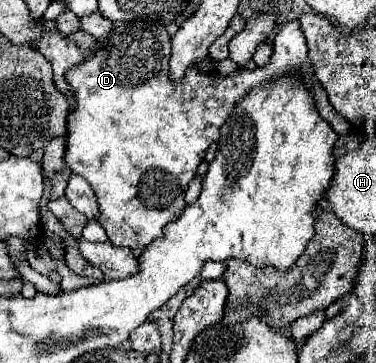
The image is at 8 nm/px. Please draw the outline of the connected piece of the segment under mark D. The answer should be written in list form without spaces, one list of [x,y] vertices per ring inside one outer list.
[[[149,18],[119,24],[117,30],[107,38],[103,48],[99,48],[85,64],[71,68],[65,78],[69,86],[77,94],[77,108],[67,118],[67,152],[65,162],[71,172],[83,176],[99,202],[99,224],[105,228],[111,244],[127,246],[133,250],[135,256],[141,256],[145,246],[161,236],[161,228],[169,222],[175,222],[183,208],[185,208],[185,190],[189,182],[197,174],[197,166],[205,158],[205,150],[211,142],[219,140],[221,126],[227,122],[235,102],[239,102],[245,94],[259,88],[261,84],[267,86],[271,80],[281,76],[299,76],[309,84],[313,94],[313,102],[319,114],[331,124],[331,128],[345,136],[351,130],[351,124],[337,114],[331,106],[327,92],[317,82],[313,66],[307,58],[307,44],[299,22],[293,20],[285,24],[273,42],[273,54],[267,66],[255,68],[253,72],[237,70],[237,78],[219,76],[219,74],[201,74],[197,68],[189,68],[181,84],[171,84],[167,78],[169,74],[169,52],[171,52],[171,36],[167,26],[161,22],[149,22]]]

